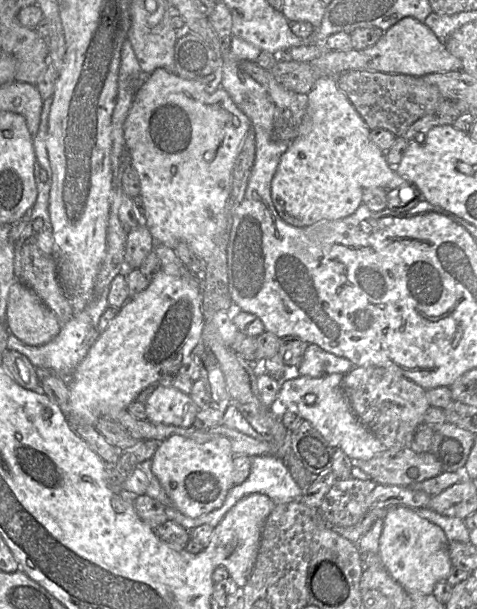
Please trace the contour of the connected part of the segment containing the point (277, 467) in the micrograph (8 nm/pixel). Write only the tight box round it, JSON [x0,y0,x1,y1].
[164,455,302,531]

